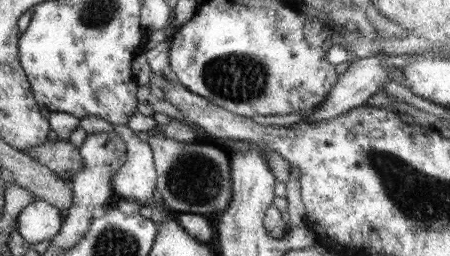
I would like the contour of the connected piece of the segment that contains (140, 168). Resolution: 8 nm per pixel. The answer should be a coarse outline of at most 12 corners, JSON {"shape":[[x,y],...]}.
{"shape":[[127,124],[127,161],[112,178],[117,195],[149,205],[158,173],[151,145]]}

